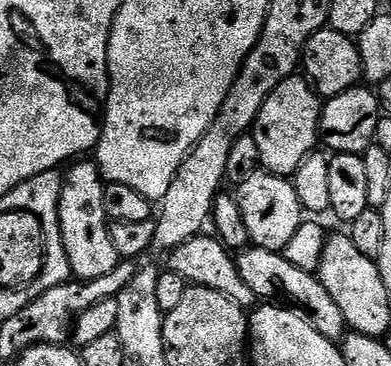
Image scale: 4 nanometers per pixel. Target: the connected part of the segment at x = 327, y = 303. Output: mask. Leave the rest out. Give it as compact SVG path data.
M249 247L243 250L235 260L242 279L246 279L250 291L254 291L257 299L264 303L275 303L281 307L293 309L316 328L318 335L337 343L343 342L346 336L344 316L338 308L338 303L334 303L330 291L322 287L316 273L307 273L294 267L284 258L283 252L271 253L269 249Z

